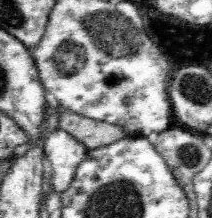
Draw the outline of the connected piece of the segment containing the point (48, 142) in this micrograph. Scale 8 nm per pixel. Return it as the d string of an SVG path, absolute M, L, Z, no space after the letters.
M60 127L52 129L43 141L43 154L50 161L53 168L51 188L54 193L61 194L72 184L78 165L90 152L81 140L72 136L72 133Z

